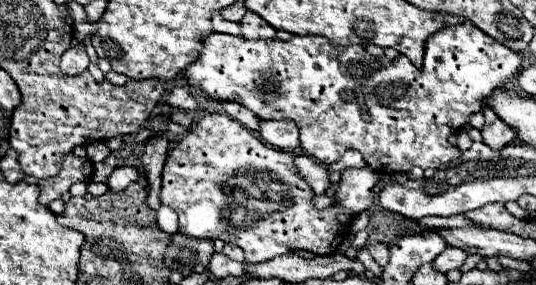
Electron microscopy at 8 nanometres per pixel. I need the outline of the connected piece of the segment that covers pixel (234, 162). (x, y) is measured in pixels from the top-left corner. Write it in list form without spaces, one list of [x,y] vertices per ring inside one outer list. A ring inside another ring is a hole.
[[[210,113],[200,119],[186,137],[168,153],[164,171],[162,171],[162,205],[172,207],[180,219],[180,233],[188,237],[206,237],[206,239],[222,239],[242,247],[248,263],[270,261],[278,255],[294,253],[298,249],[312,251],[314,255],[330,255],[338,251],[338,245],[348,239],[352,221],[356,215],[372,205],[374,185],[378,183],[378,173],[370,167],[350,167],[342,171],[340,185],[334,193],[334,203],[328,209],[312,209],[314,191],[306,181],[296,175],[294,153],[268,147],[260,141],[250,129],[238,125],[238,121]],[[234,217],[242,223],[242,227],[234,225]]]

